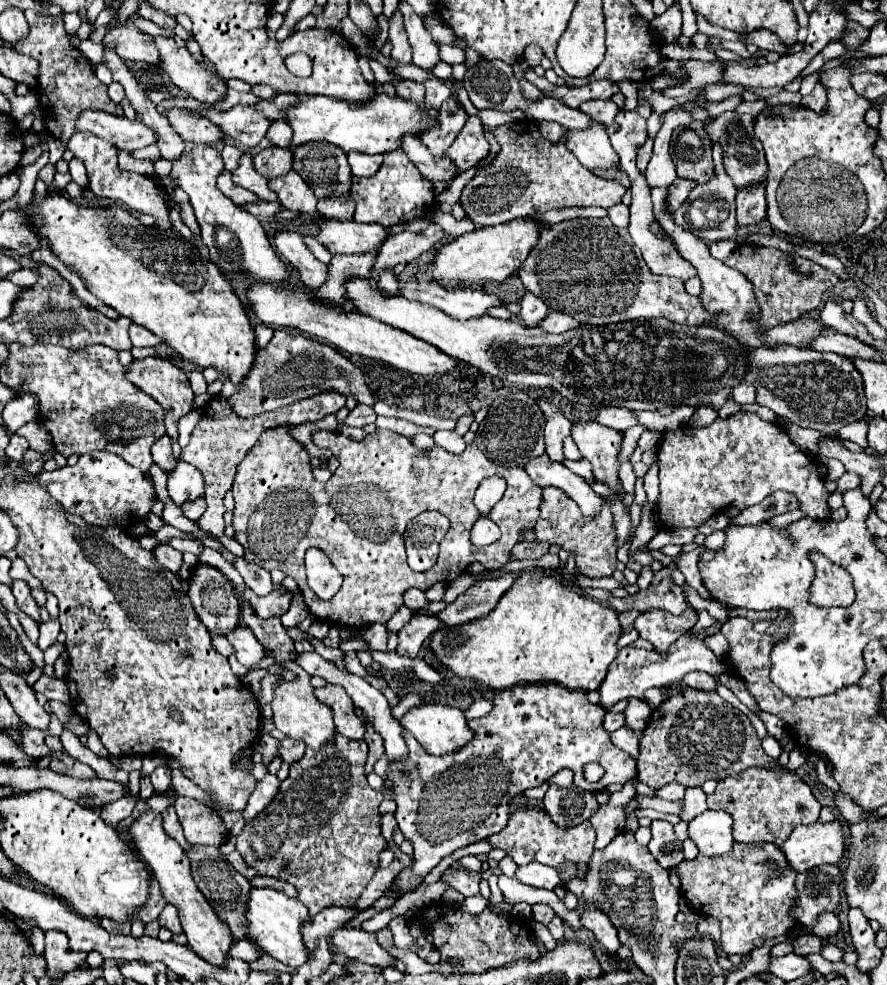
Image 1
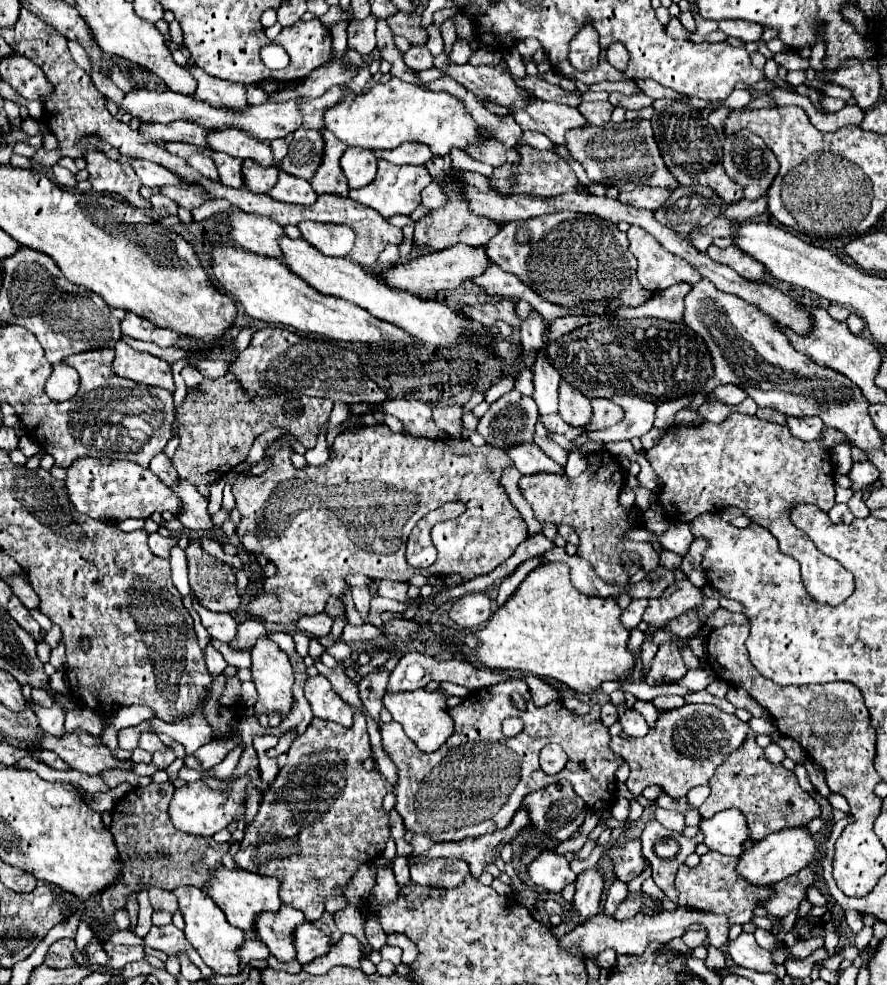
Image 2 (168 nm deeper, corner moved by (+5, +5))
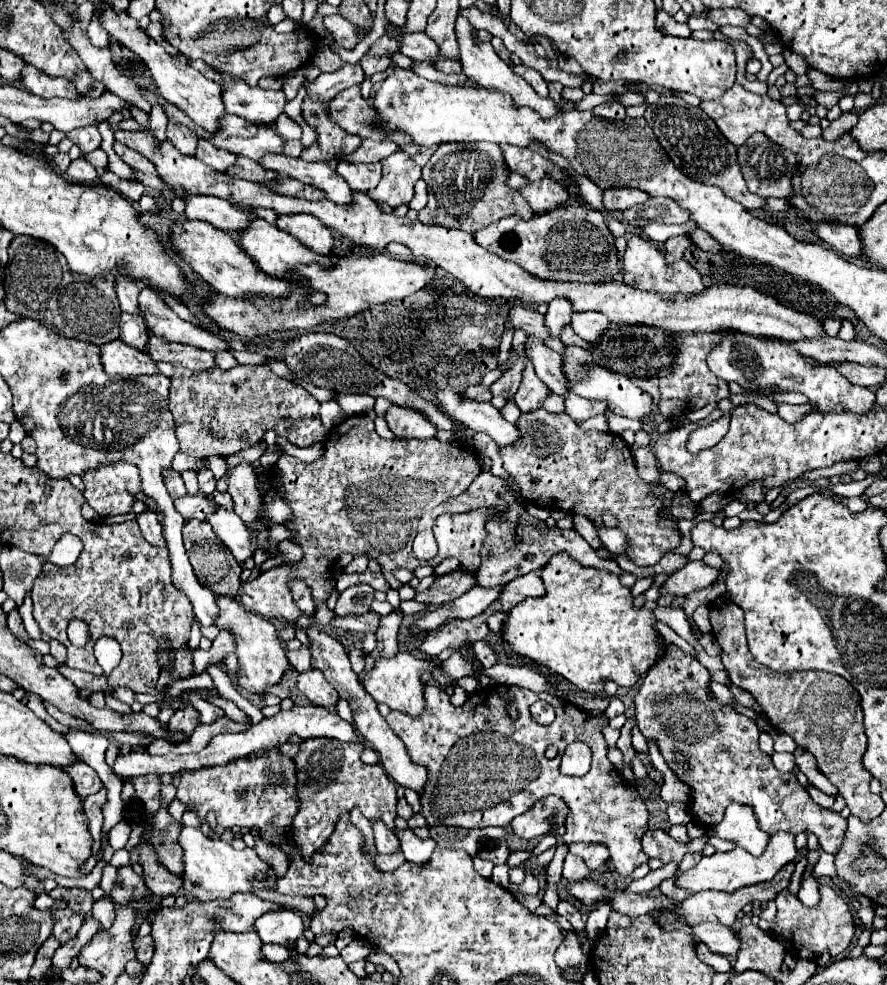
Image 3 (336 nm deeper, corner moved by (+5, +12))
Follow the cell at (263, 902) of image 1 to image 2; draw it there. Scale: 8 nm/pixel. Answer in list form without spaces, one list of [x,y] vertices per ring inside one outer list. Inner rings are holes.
[[[219,867],[215,871],[215,877],[211,881],[207,881],[207,885],[209,885],[207,895],[219,905],[219,909],[225,913],[227,921],[245,933],[245,939],[259,941],[259,935],[255,929],[255,919],[261,913],[277,913],[283,905],[279,899],[281,883],[275,877],[261,877],[261,875],[251,875],[249,871],[243,871],[243,869],[231,871],[227,867]]]

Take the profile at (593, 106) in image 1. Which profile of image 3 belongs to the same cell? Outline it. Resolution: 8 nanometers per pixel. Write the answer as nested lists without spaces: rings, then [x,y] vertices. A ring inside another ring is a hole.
[[[603,102],[593,108],[593,114],[605,120],[623,120],[625,118],[625,106],[619,102]]]

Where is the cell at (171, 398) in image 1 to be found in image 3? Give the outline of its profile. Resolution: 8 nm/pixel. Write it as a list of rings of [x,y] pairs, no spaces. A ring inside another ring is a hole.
[[[113,340],[103,346],[101,364],[109,376],[139,376],[139,374],[155,374],[157,366],[151,362],[147,352],[139,352],[137,348],[127,346],[123,340]]]

